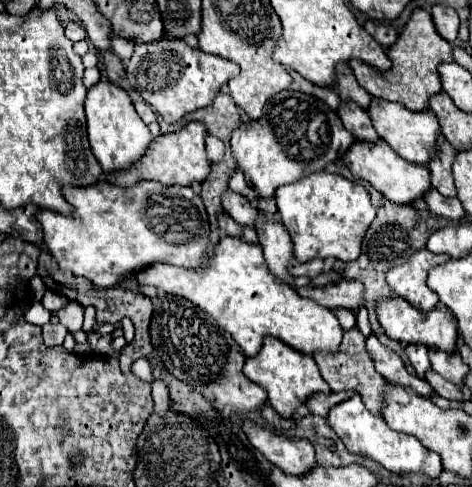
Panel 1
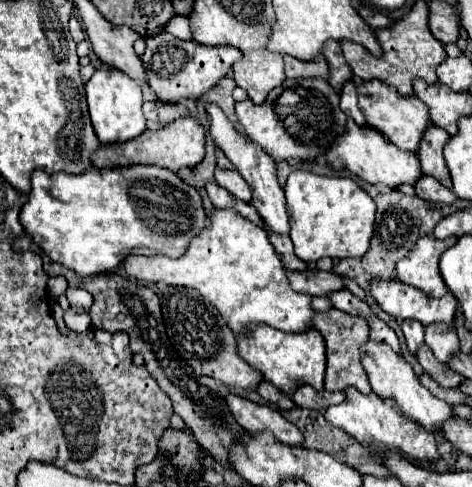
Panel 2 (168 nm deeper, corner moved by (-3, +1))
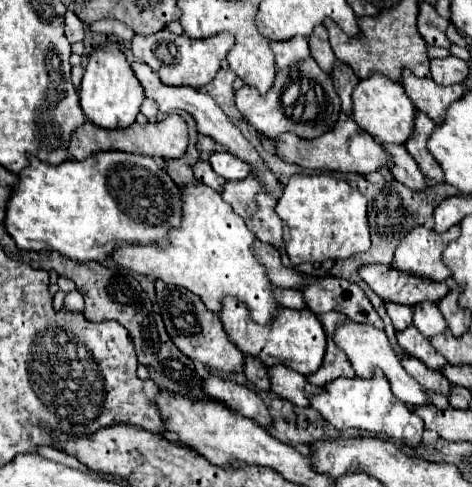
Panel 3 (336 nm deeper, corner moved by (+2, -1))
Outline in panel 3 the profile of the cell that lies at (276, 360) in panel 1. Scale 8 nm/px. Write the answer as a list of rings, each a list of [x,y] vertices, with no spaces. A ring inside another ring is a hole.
[[[224,298],[220,318],[224,324],[224,330],[228,332],[230,340],[244,352],[252,354],[258,360],[262,360],[266,366],[284,364],[304,376],[316,372],[324,360],[326,350],[326,332],[318,320],[318,316],[304,308],[304,310],[290,310],[290,308],[278,308],[276,316],[270,320],[270,324],[258,324],[250,318],[250,310],[246,310],[244,302],[238,302],[236,298]]]

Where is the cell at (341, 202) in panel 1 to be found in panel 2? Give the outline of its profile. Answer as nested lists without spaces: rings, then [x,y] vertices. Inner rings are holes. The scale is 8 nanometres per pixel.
[[[295,170],[285,184],[287,214],[291,220],[291,240],[295,254],[303,262],[319,258],[361,258],[373,236],[375,202],[351,178],[317,176],[307,170]]]

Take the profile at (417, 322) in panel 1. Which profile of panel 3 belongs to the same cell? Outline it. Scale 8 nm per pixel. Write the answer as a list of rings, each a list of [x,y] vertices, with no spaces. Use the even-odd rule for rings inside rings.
[[[362,266],[360,278],[386,302],[416,306],[420,302],[436,302],[448,294],[446,282],[426,282],[412,274],[398,274],[394,266]]]

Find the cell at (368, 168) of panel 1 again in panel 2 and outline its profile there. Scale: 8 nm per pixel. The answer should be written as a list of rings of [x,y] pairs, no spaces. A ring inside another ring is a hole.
[[[351,118],[347,120],[347,130],[343,132],[343,136],[329,148],[327,162],[335,170],[349,170],[351,174],[359,176],[365,182],[383,184],[383,186],[387,186],[391,190],[399,188],[401,184],[415,186],[419,176],[423,176],[417,154],[399,150],[395,144],[387,142],[381,132],[377,132],[375,128],[369,128],[369,126],[361,128],[361,126],[353,124]]]

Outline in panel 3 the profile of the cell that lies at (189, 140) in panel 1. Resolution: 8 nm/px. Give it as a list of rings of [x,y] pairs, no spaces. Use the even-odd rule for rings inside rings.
[[[172,114],[162,122],[148,122],[148,124],[134,124],[122,130],[102,130],[100,126],[94,126],[92,122],[84,122],[82,128],[74,130],[74,134],[70,136],[70,146],[68,152],[72,154],[72,158],[76,160],[84,160],[88,154],[92,152],[100,152],[100,150],[122,150],[122,152],[136,152],[136,154],[146,154],[152,158],[180,158],[186,152],[188,146],[188,126],[186,122]]]

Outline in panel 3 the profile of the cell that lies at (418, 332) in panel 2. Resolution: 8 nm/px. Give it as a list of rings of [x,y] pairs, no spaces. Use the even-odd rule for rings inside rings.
[[[386,302],[388,316],[392,318],[392,324],[396,330],[404,330],[408,324],[412,324],[412,310],[410,306],[394,306],[394,302]]]

